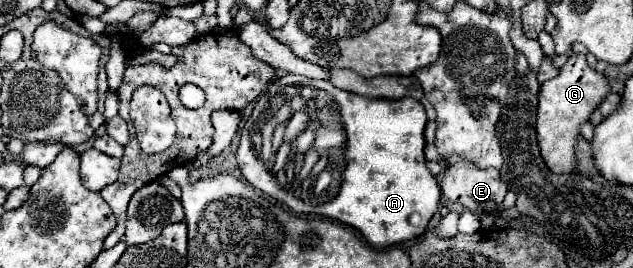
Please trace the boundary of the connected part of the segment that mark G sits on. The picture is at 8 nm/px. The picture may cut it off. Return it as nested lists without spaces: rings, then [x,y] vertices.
[[[571,54],[561,72],[541,84],[539,106],[537,106],[537,142],[541,158],[547,168],[555,174],[569,174],[575,168],[575,140],[579,136],[579,126],[589,120],[591,112],[601,104],[601,100],[611,92],[607,78],[591,70],[585,62],[585,54]]]

